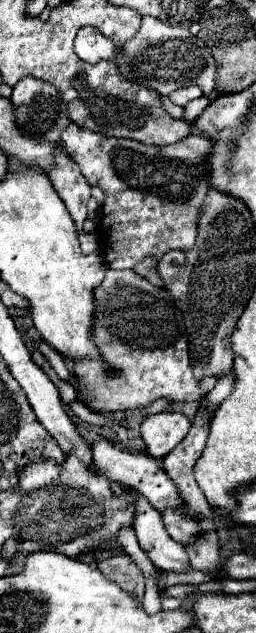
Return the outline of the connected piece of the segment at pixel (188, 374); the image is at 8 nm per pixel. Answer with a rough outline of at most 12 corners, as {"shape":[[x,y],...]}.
{"shape":[[136,271],[94,289],[98,359],[76,359],[96,413],[198,401],[170,293]]}

